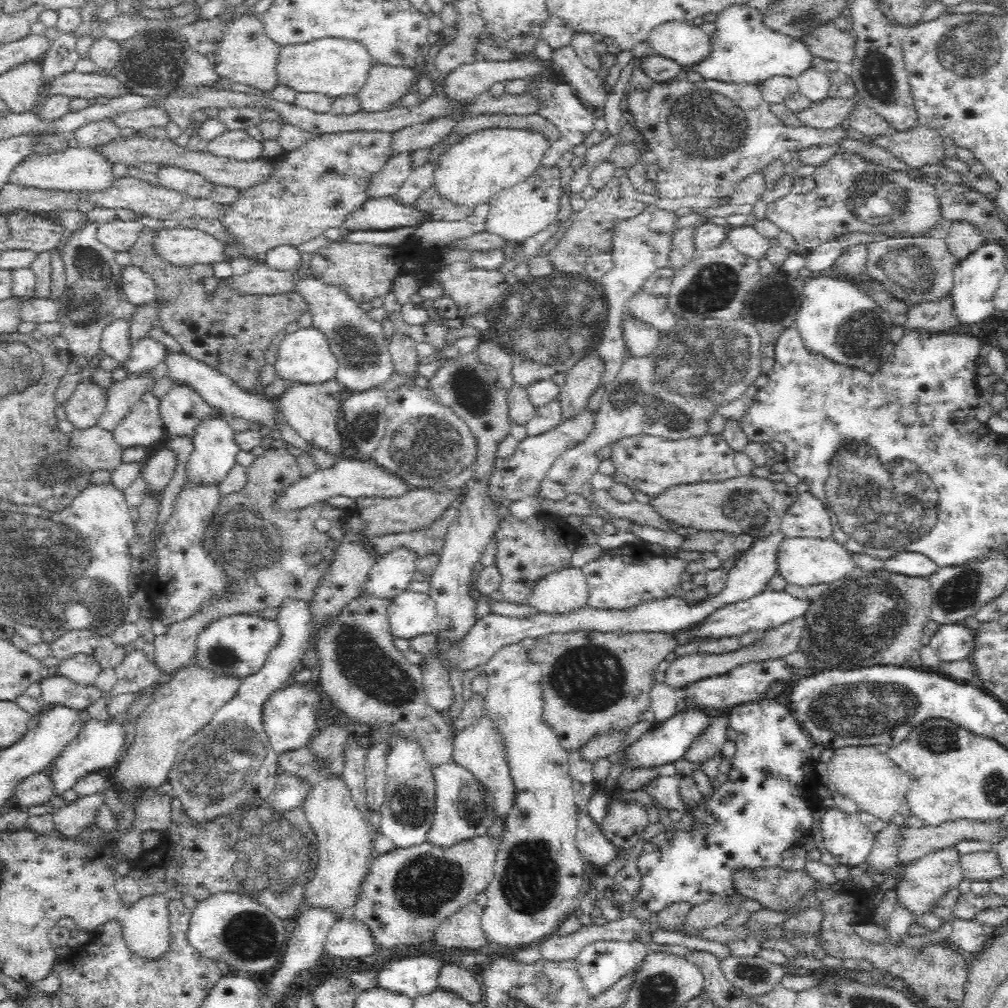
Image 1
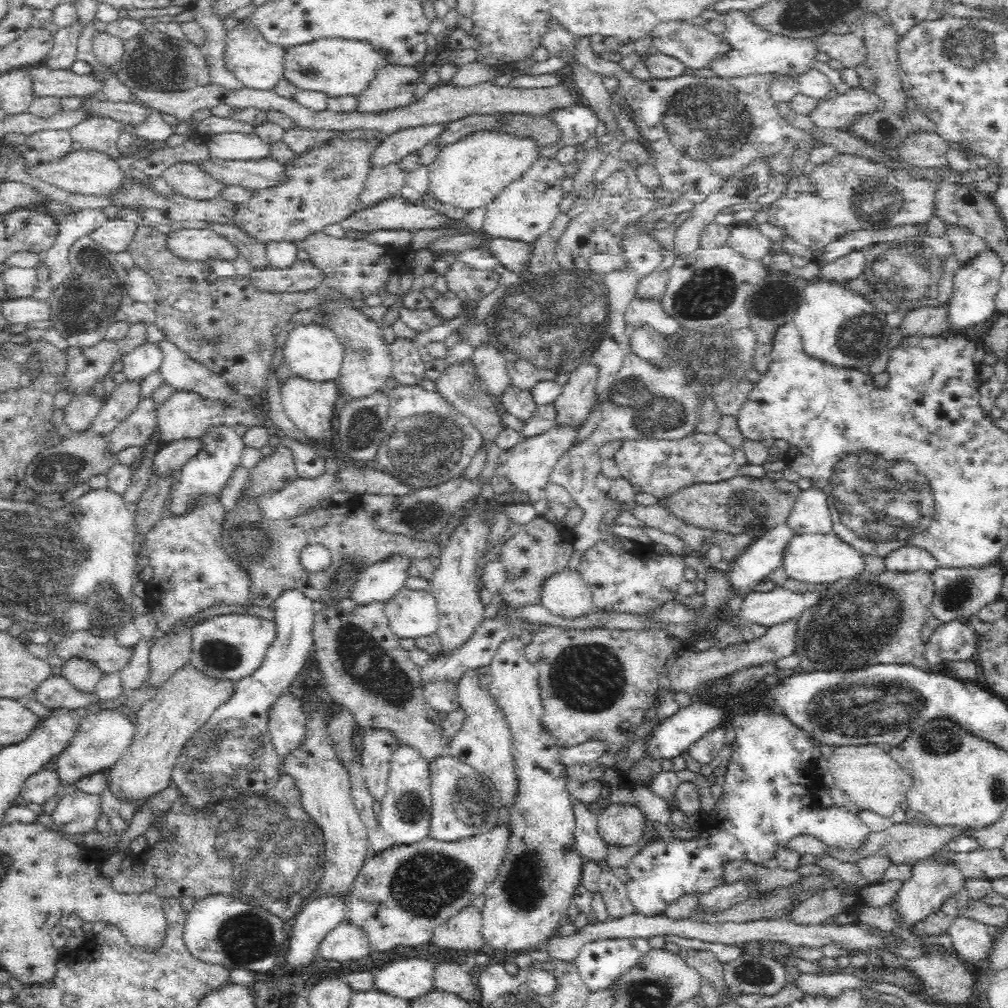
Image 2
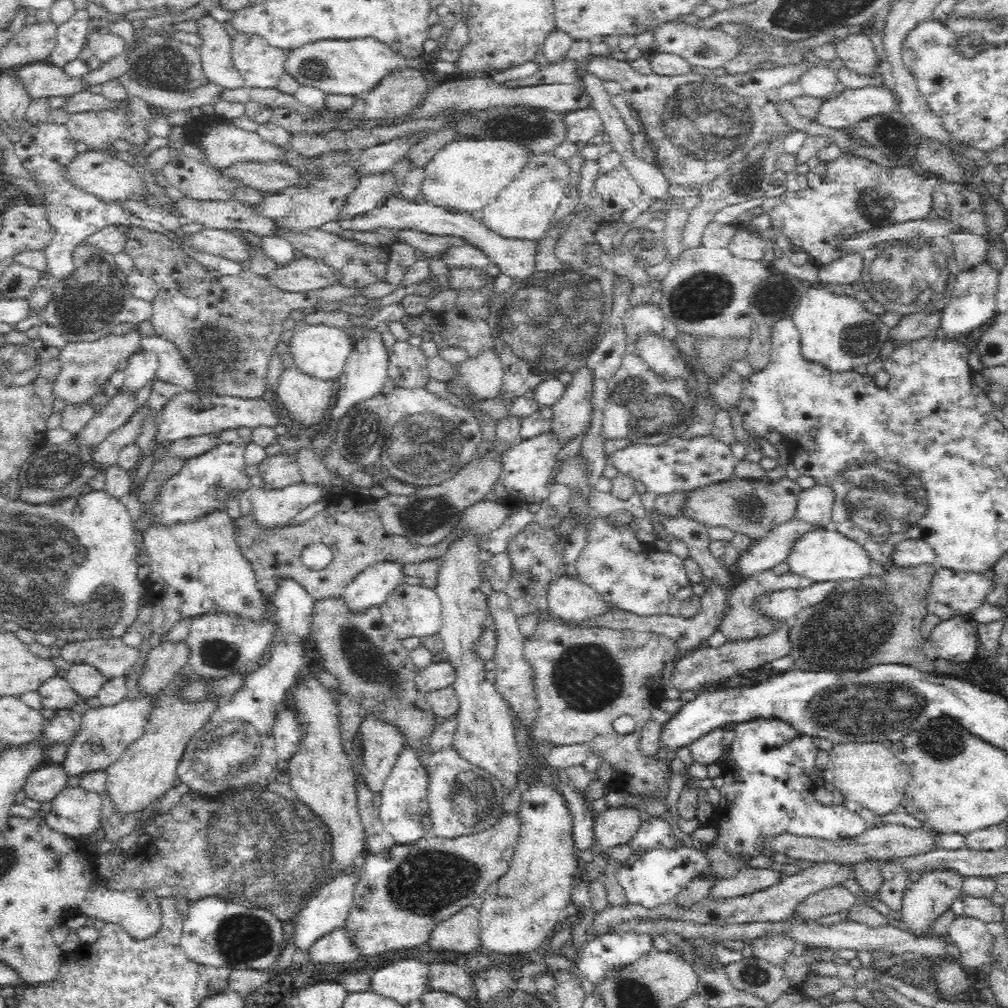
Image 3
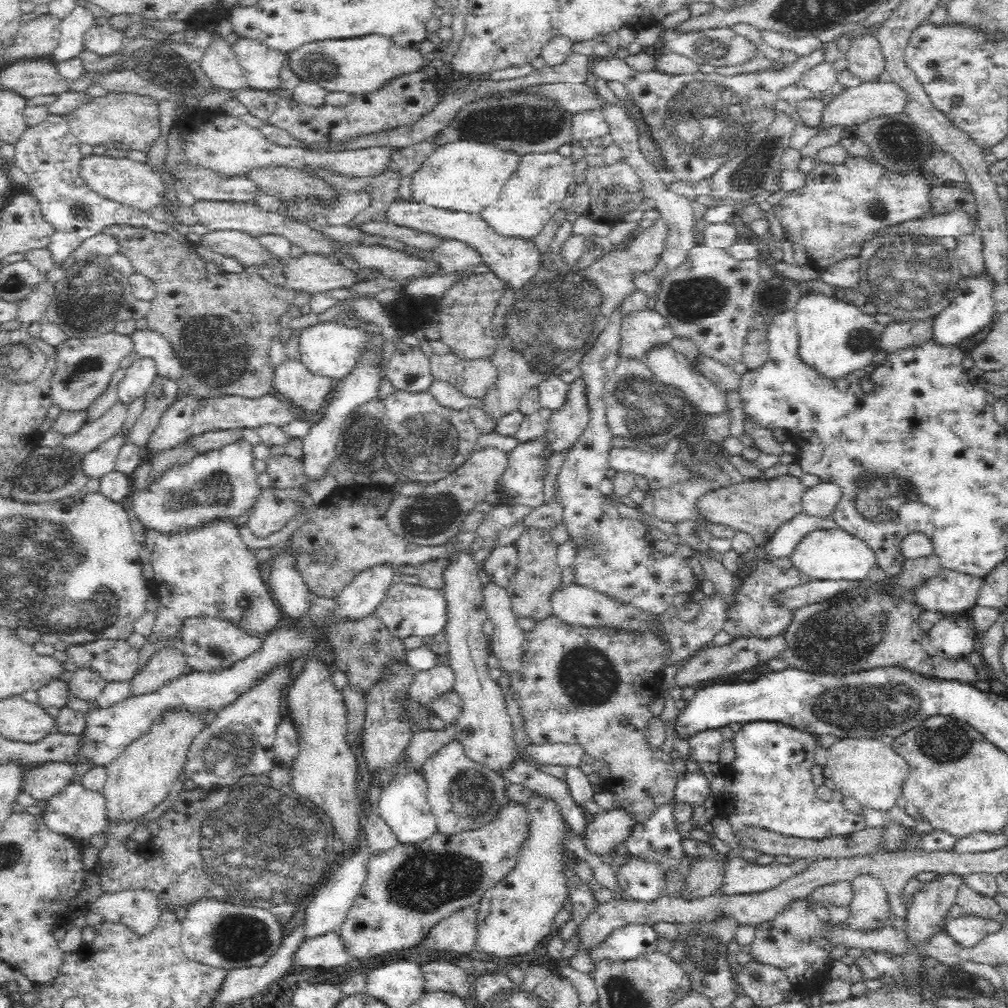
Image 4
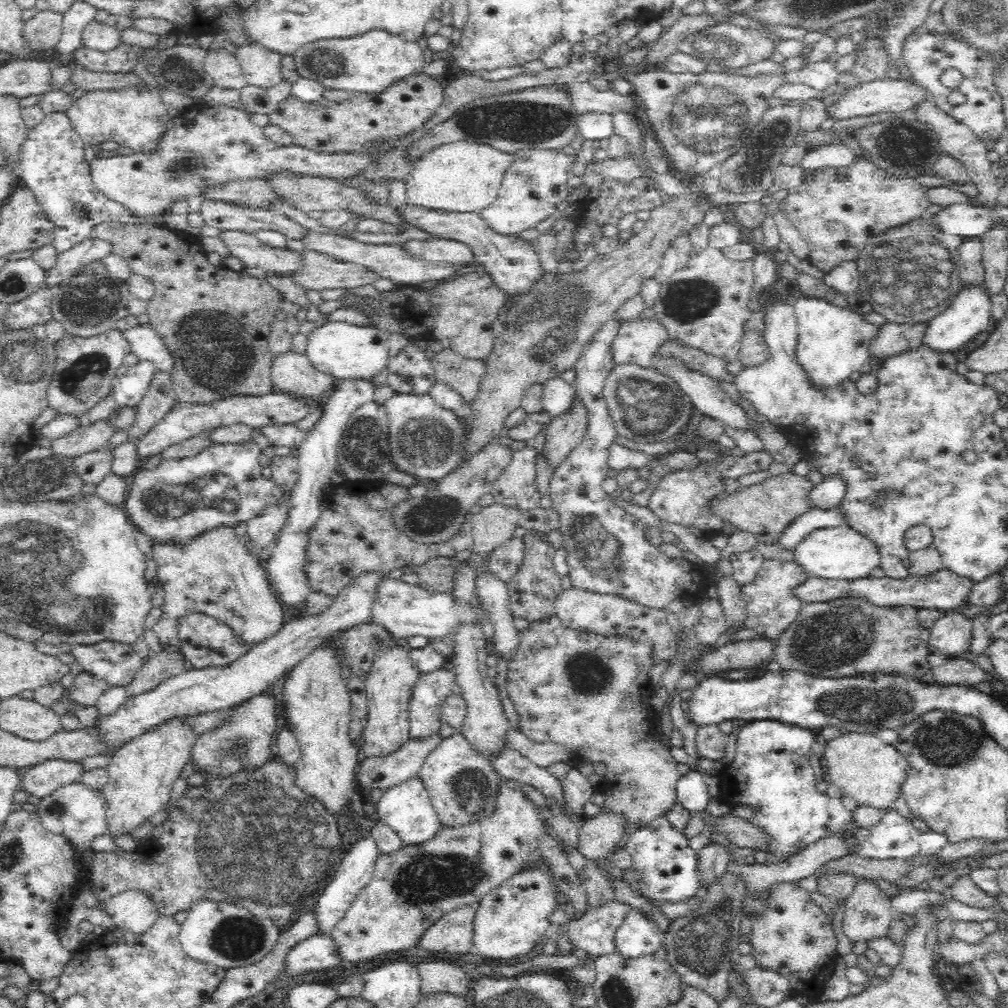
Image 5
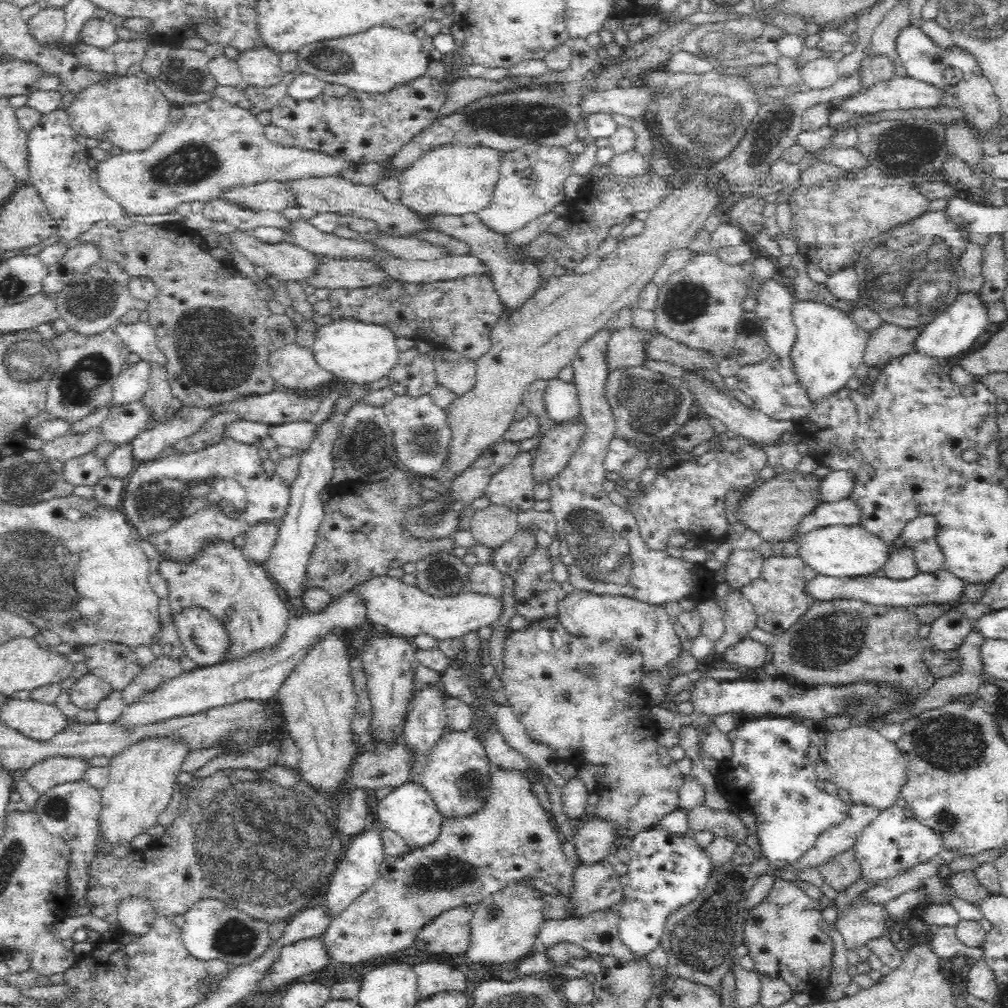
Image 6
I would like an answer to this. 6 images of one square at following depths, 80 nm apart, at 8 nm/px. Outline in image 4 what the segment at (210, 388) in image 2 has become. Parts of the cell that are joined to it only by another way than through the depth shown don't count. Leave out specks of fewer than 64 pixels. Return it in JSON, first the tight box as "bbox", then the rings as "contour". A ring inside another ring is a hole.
{"bbox":[128,330,181,378],"contour":[[[134,330],[128,334],[132,341],[135,359],[150,358],[157,365],[157,375],[166,378],[178,378],[181,374],[179,361],[173,349],[158,332],[149,330]]]}

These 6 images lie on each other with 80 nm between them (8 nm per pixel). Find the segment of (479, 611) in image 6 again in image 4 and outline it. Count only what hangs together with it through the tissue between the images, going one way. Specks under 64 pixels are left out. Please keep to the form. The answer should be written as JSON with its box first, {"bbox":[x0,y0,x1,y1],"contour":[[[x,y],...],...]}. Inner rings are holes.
{"bbox":[373,579,450,638],"contour":[[[395,579],[388,584],[382,602],[376,606],[373,615],[386,628],[398,638],[407,636],[419,636],[420,638],[430,638],[445,632],[445,628],[450,624],[450,612],[448,612],[448,603],[443,590],[432,590],[412,583],[401,583]]]}

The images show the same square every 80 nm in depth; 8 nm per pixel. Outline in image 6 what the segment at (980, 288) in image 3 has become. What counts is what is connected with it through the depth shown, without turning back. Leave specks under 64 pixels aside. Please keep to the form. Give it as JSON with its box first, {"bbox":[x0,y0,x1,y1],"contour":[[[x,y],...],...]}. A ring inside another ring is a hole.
{"bbox":[914,295,990,363],"contour":[[[958,295],[957,299],[940,316],[935,317],[928,325],[920,328],[914,341],[914,354],[920,354],[934,360],[954,363],[954,356],[966,353],[976,339],[990,329],[987,308],[982,306],[978,295]]]}

